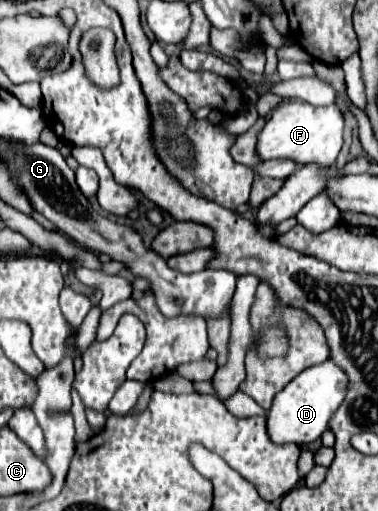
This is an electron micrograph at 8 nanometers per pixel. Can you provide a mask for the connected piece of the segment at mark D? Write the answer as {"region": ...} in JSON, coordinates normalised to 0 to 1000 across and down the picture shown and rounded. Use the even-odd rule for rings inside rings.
{"region":[[[878,703],[841,710],[831,718],[815,718],[788,738],[778,738],[725,781],[720,804],[709,816],[709,847],[720,847],[720,859],[730,867],[783,867],[783,871],[815,871],[836,863],[862,840],[910,785],[921,765],[921,738]]]}

